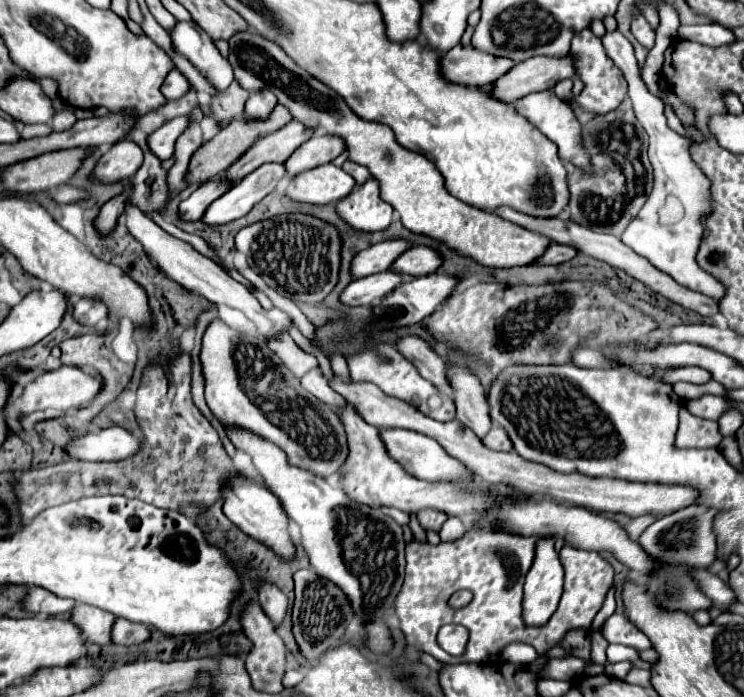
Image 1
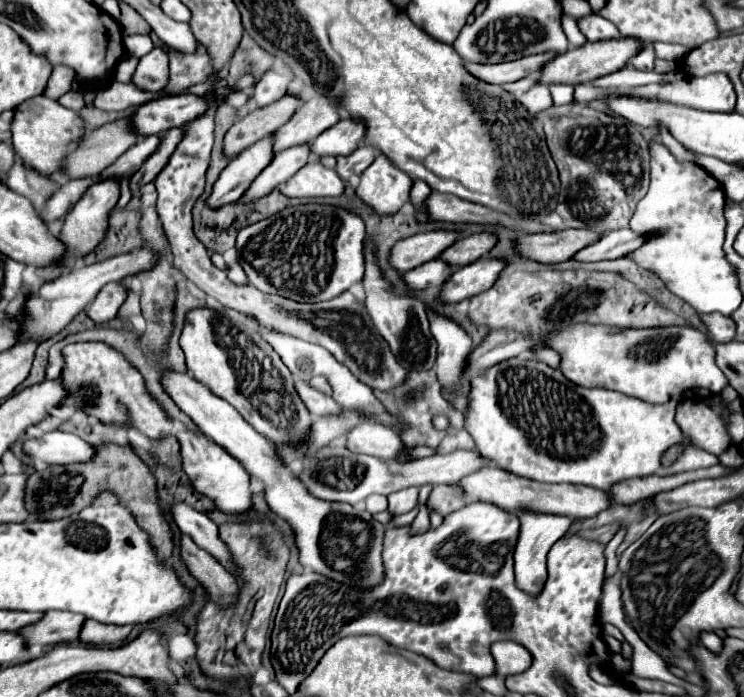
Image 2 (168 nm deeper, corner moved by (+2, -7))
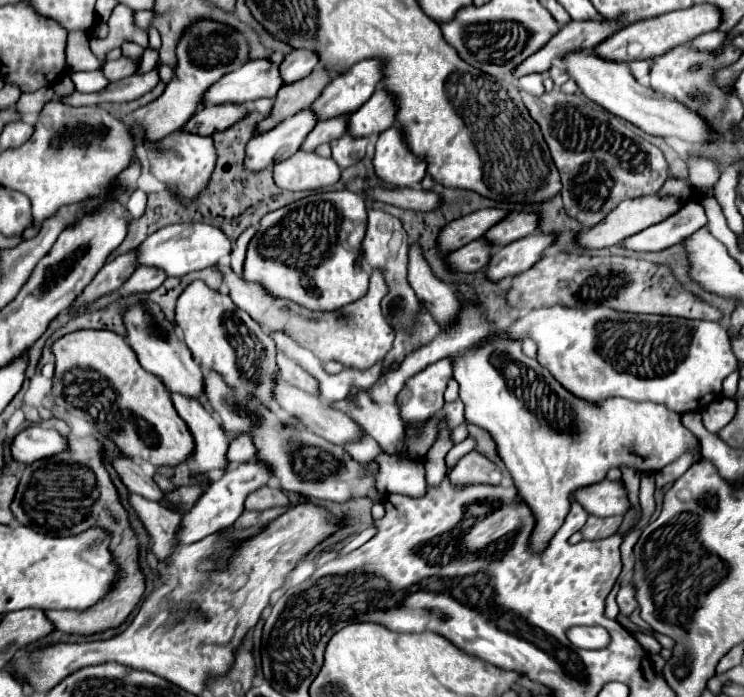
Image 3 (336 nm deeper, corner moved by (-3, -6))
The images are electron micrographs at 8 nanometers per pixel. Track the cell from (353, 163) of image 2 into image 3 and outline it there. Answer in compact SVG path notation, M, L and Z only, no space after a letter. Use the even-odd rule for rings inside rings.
M350 133L342 135L340 139L334 139L330 143L332 147L332 159L344 169L354 165L366 155L366 137L352 137Z

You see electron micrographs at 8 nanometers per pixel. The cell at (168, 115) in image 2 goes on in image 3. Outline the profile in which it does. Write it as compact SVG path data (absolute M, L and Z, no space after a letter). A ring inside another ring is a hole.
M252 59L224 75L206 93L206 103L252 103L262 97L276 97L282 83L276 63L270 59Z

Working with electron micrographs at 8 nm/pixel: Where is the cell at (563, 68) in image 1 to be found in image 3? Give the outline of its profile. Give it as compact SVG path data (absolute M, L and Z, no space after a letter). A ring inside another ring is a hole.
M698 3L698 5L688 7L688 9L670 11L666 15L658 15L654 19L630 23L630 25L618 29L614 35L610 35L606 41L602 41L596 47L596 51L598 51L598 55L602 55L606 59L626 61L626 63L636 61L636 59L652 59L652 57L664 55L666 51L670 51L670 47L676 47L678 43L688 43L702 33L716 31L720 27L720 23L722 23L722 13L716 5Z

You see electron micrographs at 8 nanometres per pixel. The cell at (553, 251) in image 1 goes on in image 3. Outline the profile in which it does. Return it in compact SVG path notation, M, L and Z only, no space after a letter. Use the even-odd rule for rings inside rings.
M686 201L676 215L670 215L666 221L632 235L622 245L632 251L662 251L682 243L686 237L690 237L704 225L706 225L704 207L698 201L690 203Z

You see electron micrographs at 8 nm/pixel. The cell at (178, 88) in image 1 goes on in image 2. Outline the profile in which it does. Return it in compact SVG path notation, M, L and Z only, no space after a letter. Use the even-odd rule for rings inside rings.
M153 48L139 60L131 80L137 88L147 92L161 92L169 84L169 58L161 48Z

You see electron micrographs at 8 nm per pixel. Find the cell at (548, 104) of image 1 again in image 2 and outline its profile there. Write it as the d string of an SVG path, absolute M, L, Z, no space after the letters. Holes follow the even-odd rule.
M535 84L531 90L527 90L521 96L521 104L529 110L531 116L537 116L539 112L545 112L545 110L549 110L553 106L551 92L543 84Z

